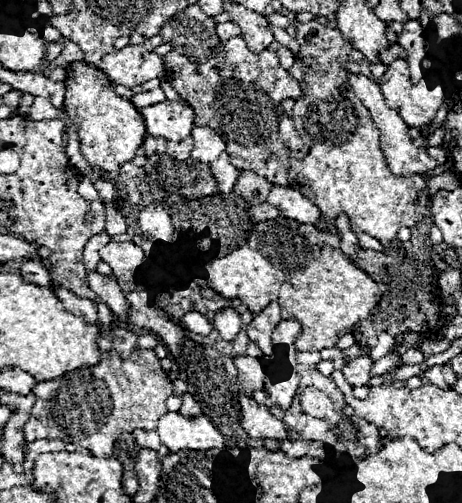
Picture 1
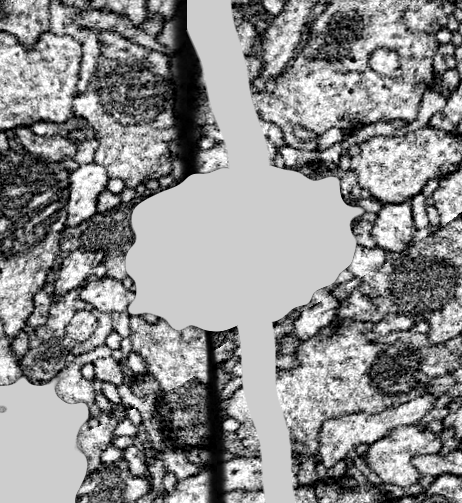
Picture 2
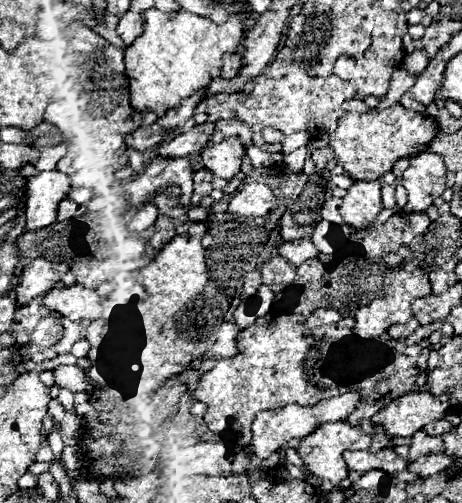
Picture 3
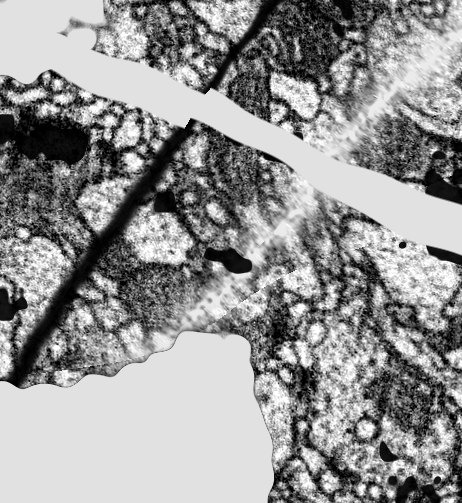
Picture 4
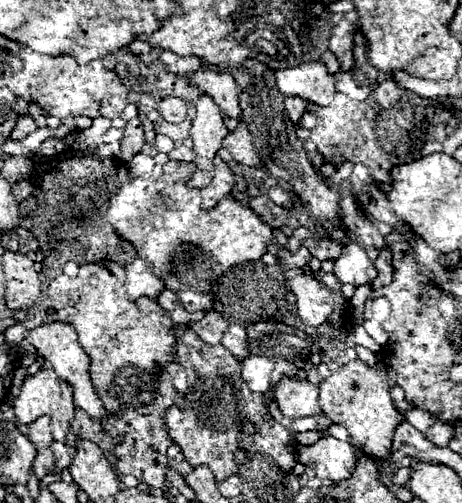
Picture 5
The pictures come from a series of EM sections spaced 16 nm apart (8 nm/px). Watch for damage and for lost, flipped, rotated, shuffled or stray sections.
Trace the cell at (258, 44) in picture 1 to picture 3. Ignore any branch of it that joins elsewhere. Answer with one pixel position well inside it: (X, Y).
(427, 310)

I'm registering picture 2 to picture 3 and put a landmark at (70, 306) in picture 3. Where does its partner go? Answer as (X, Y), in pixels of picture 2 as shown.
(102, 298)

